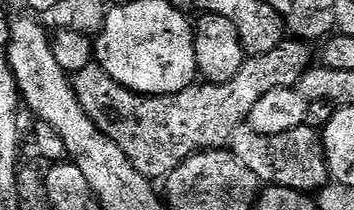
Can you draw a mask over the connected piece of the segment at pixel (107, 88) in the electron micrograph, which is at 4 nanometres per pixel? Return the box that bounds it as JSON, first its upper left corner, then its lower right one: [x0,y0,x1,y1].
[72,40,315,180]

